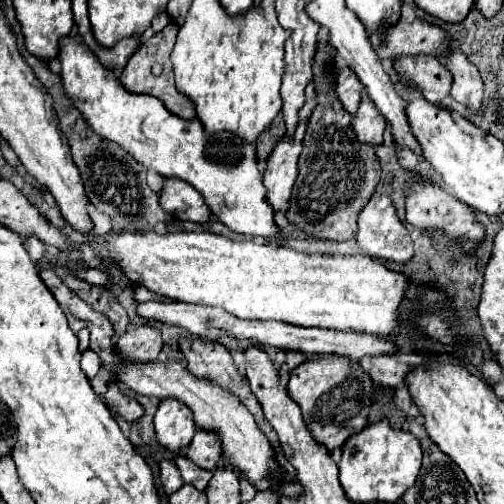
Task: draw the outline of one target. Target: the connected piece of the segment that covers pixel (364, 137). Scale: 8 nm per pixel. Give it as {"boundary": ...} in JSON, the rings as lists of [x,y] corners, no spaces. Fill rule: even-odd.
{"boundary":[[[368,96],[362,98],[360,108],[358,108],[356,116],[352,118],[352,128],[358,136],[358,140],[362,140],[362,142],[368,142],[368,144],[380,144],[382,142],[386,120],[382,118],[376,104]]]}

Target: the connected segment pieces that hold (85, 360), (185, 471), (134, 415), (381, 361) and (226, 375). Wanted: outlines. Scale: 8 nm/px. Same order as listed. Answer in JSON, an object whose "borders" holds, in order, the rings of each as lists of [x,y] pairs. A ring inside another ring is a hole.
{"borders":[[[[88,348],[88,350],[82,352],[82,360],[80,360],[80,364],[82,364],[84,374],[86,374],[88,378],[94,378],[96,372],[100,370],[100,366],[102,366],[102,360],[100,360],[100,356],[98,356],[94,350]]],[[[176,456],[174,462],[176,462],[176,466],[178,466],[180,474],[182,474],[182,480],[184,480],[186,484],[192,484],[192,486],[198,488],[200,492],[206,490],[208,482],[210,482],[210,478],[212,478],[212,472],[210,472],[210,470],[198,468],[196,464],[192,464],[192,462],[190,462],[188,458],[184,458],[184,456]]],[[[112,382],[112,384],[108,384],[106,402],[114,404],[114,406],[116,406],[116,414],[118,414],[118,416],[122,416],[126,422],[138,420],[138,418],[142,416],[142,406],[140,406],[134,398],[130,398],[130,396],[122,394],[122,392],[120,392],[120,388],[118,388],[118,384],[114,384],[114,382]]],[[[364,356],[358,364],[366,370],[366,374],[374,380],[374,384],[396,388],[404,382],[404,376],[410,372],[410,366],[394,362],[392,356]]],[[[200,338],[180,340],[180,346],[182,346],[182,354],[184,354],[186,362],[188,362],[188,370],[190,370],[196,378],[206,378],[206,380],[210,380],[210,382],[222,386],[226,392],[238,396],[238,400],[240,400],[240,402],[252,412],[252,416],[256,418],[260,430],[262,430],[262,432],[274,432],[274,430],[270,428],[270,424],[264,420],[264,416],[262,416],[262,408],[260,408],[258,400],[254,398],[250,386],[244,382],[242,372],[240,372],[238,366],[232,362],[232,356],[230,356],[230,352],[228,352],[224,346],[214,344],[214,342],[204,342],[204,340],[200,340]]]]}

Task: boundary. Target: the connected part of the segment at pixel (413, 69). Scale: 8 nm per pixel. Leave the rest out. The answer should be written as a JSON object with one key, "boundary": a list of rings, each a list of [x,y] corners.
{"boundary":[[[402,56],[394,60],[394,68],[406,84],[416,84],[432,104],[440,104],[440,100],[450,94],[452,76],[436,56]]]}

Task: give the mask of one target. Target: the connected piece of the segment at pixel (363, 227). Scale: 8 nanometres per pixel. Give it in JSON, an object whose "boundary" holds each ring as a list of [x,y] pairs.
{"boundary":[[[374,194],[368,204],[358,214],[358,232],[356,232],[356,244],[358,248],[378,260],[392,260],[392,262],[406,262],[414,256],[412,240],[408,236],[408,230],[396,216],[396,208],[388,196]]]}

